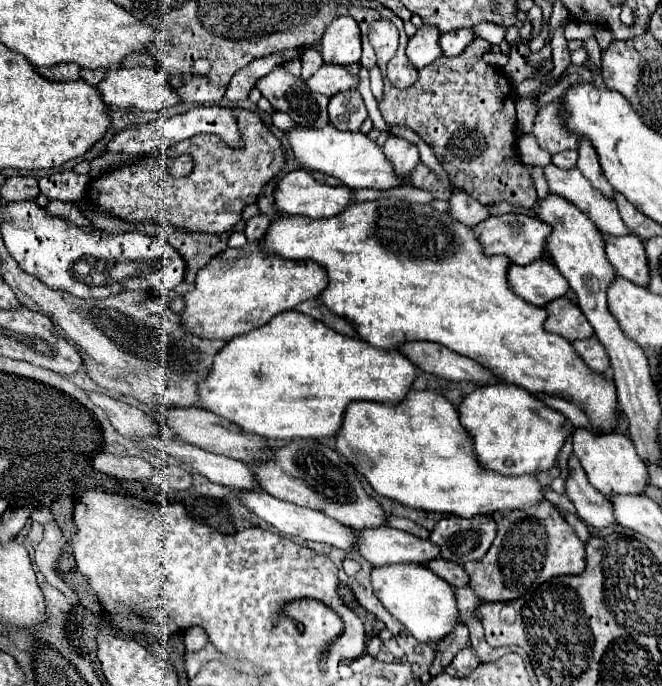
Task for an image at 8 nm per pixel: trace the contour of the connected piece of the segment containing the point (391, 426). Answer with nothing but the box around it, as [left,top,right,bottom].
[335,388,543,518]

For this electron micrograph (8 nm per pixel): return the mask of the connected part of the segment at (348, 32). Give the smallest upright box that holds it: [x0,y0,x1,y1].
[321,18,361,66]

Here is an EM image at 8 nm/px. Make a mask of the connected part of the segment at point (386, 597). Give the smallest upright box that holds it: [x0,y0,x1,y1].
[371,564,457,644]

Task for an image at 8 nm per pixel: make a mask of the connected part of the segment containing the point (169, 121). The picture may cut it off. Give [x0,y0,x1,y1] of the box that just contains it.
[105,106,241,156]

